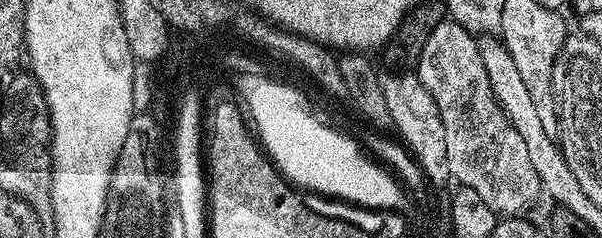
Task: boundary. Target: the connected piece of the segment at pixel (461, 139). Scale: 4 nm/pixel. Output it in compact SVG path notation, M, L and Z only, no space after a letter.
M446 19L439 23L439 27L435 27L435 31L431 31L431 35L427 35L427 43L423 46L423 55L417 61L415 66L415 74L422 81L423 85L431 93L431 98L435 99L435 104L439 107L439 115L441 116L441 123L446 132L446 167L448 169L448 176L454 177L458 186L466 185L474 188L475 191L483 197L484 203L494 210L494 212L505 219L521 219L526 216L525 213L537 201L537 196L542 196L543 190L541 181L536 173L532 171L524 171L525 173L517 173L527 165L527 143L523 143L523 135L519 135L519 131L515 131L515 127L505 116L505 112L501 110L501 105L497 101L497 96L493 93L491 79L487 75L487 67L483 65L483 55L481 54L481 46L478 38L470 33L468 29L464 29L459 22Z

